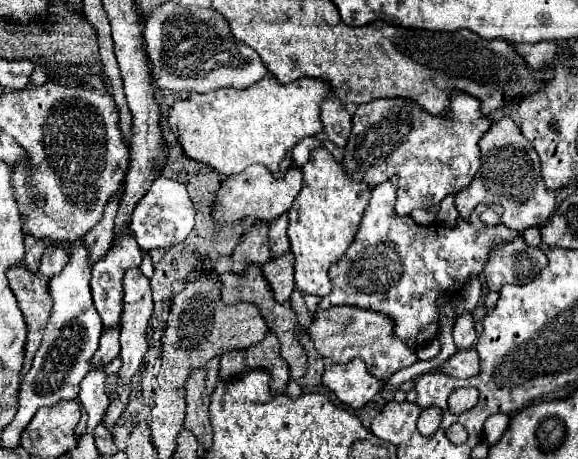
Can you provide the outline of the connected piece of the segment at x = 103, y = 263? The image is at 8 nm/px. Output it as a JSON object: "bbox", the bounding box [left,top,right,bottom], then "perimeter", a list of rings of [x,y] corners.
{"bbox":[92,226,142,328],"perimeter":[[[124,226],[120,234],[114,236],[114,242],[110,246],[110,250],[92,266],[92,298],[94,298],[94,306],[102,318],[104,328],[116,328],[116,324],[120,324],[120,314],[122,314],[122,276],[128,268],[136,268],[142,262],[142,250],[136,244],[136,238],[132,236],[130,226]]]}

